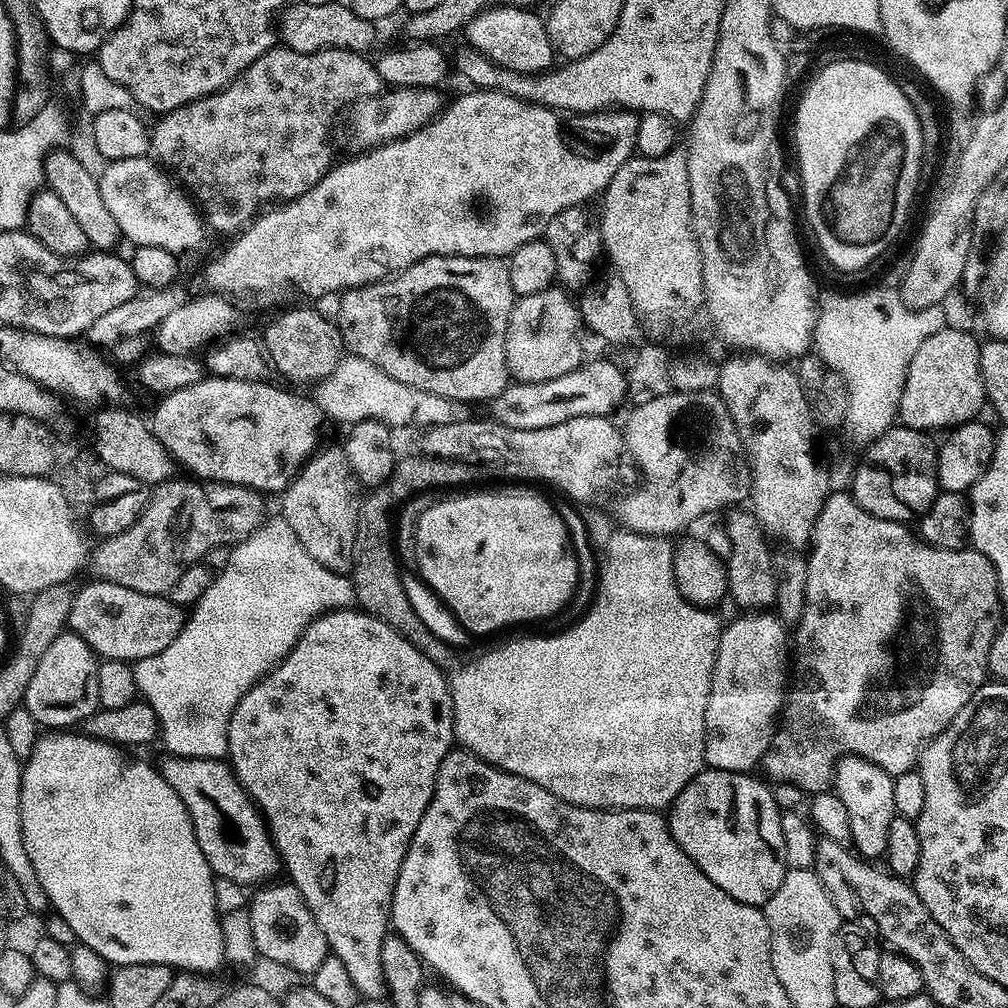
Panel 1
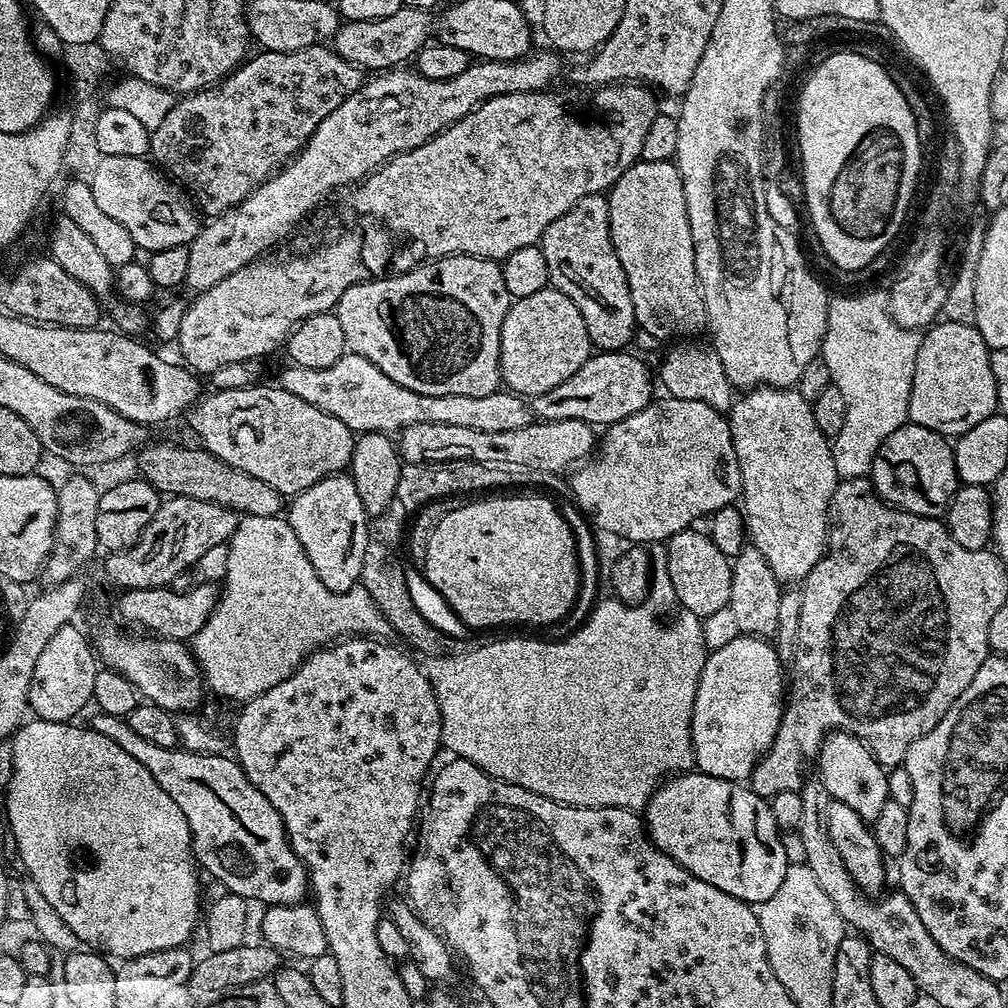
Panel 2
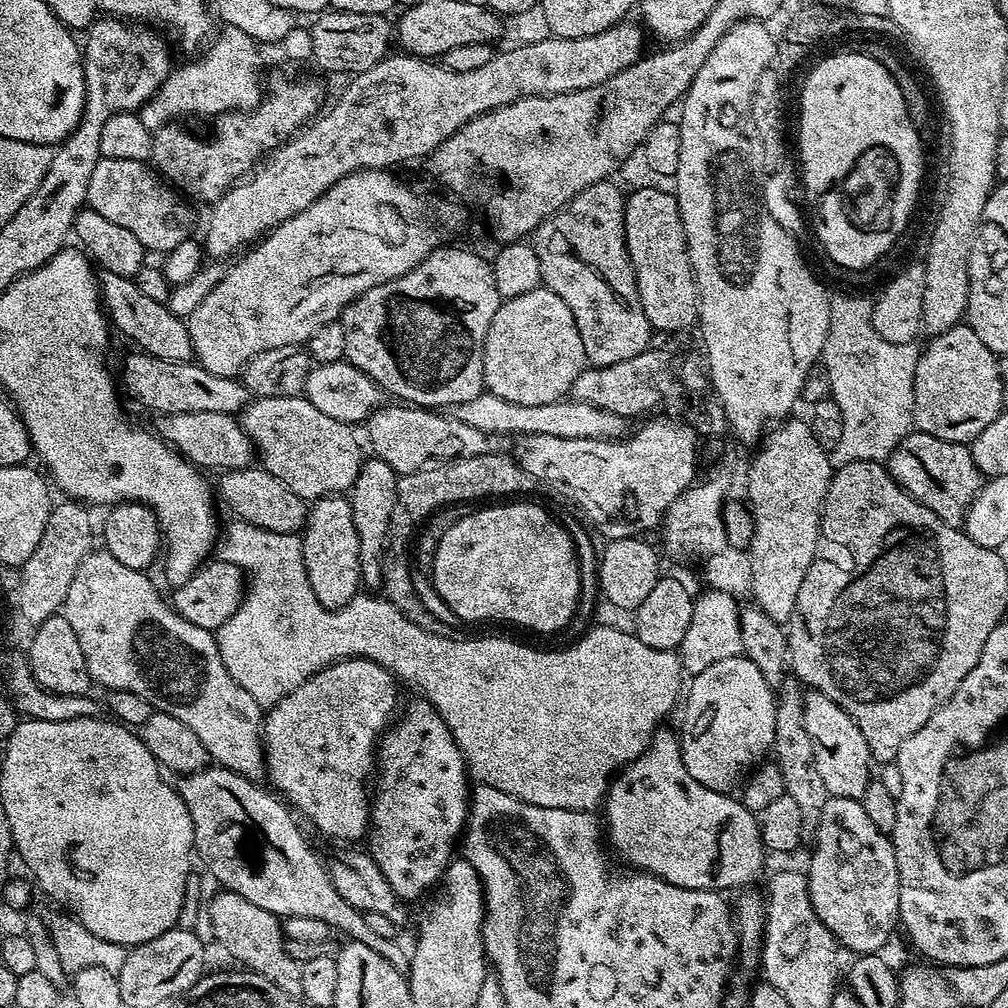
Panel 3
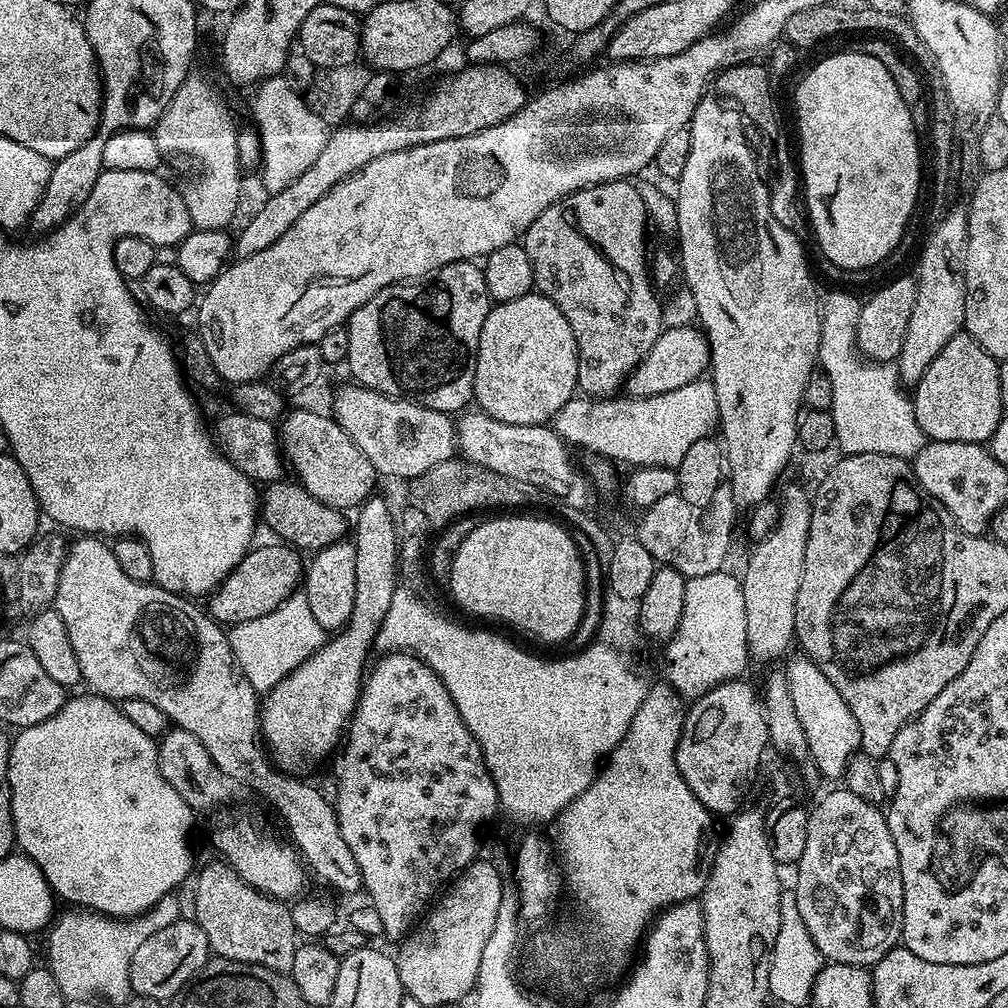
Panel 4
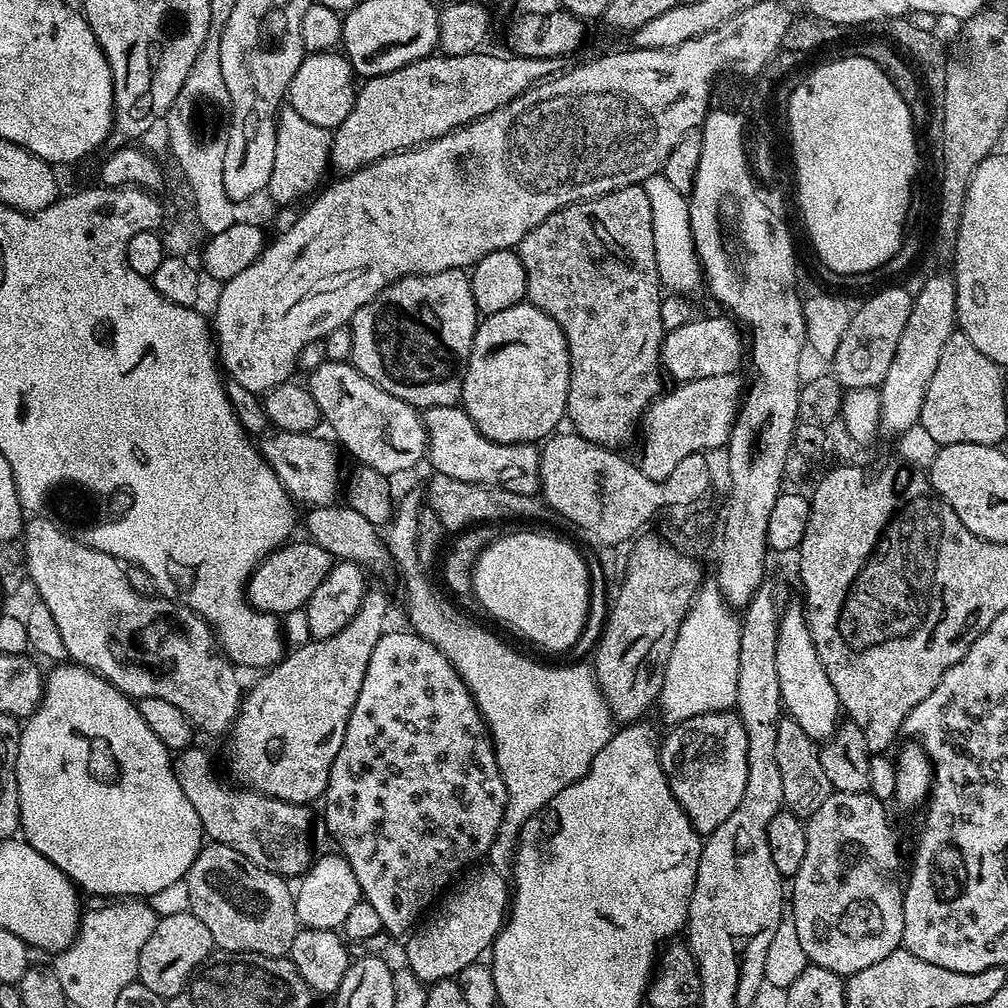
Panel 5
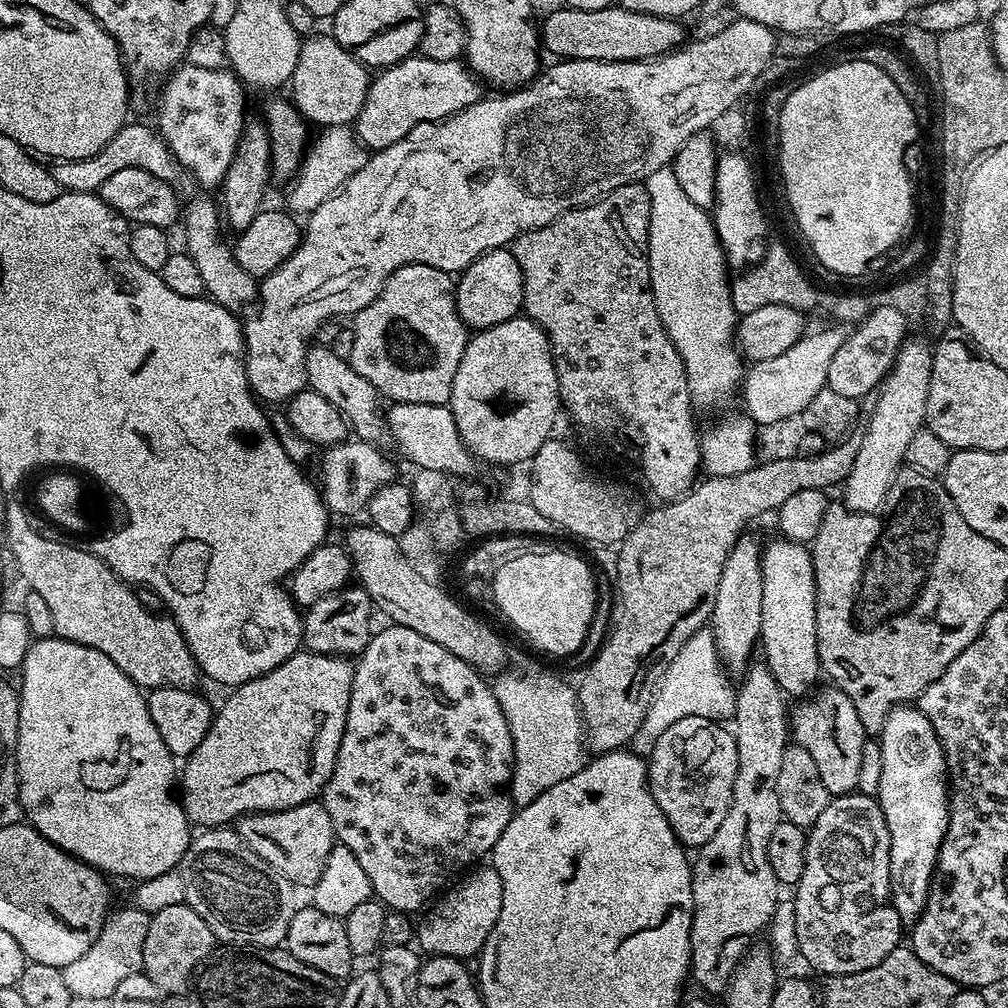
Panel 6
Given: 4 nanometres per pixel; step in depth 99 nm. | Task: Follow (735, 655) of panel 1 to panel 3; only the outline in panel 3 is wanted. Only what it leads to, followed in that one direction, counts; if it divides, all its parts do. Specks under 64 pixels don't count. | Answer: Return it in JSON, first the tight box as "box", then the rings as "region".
{"box":[678,654,776,793],"region":[[[743,654],[714,662],[714,666],[706,666],[706,670],[695,673],[691,680],[692,685],[689,688],[687,685],[686,699],[683,701],[684,729],[679,729],[678,732],[682,762],[694,782],[702,782],[702,786],[710,790],[731,793],[748,780],[753,769],[765,759],[763,756],[772,752],[776,693],[773,685],[762,678],[762,670],[758,670],[756,663]]]}

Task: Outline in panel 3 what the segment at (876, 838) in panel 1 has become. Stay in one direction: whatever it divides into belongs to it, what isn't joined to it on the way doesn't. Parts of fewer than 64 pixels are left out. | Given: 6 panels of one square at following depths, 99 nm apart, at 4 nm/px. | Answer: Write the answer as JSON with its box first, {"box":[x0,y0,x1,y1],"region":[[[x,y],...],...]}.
{"box":[804,690,874,801],"region":[[[811,690],[804,693],[804,721],[806,734],[810,734],[810,742],[814,742],[814,763],[818,765],[818,775],[822,777],[829,797],[863,801],[868,782],[874,776],[874,764],[862,730],[858,730],[850,714],[846,714],[838,702]]]}

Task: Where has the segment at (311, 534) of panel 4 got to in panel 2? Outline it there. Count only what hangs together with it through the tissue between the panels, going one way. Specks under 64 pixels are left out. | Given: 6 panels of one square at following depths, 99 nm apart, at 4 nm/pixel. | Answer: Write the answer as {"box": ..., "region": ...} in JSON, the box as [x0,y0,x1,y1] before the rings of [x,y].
{"box":[139,442,282,516],"region":[[[148,442],[139,449],[139,475],[156,487],[161,494],[198,498],[204,502],[214,502],[231,508],[244,516],[279,516],[282,512],[282,497],[266,482],[246,474],[234,466],[219,460],[205,448],[186,448],[178,444],[152,444]]]}

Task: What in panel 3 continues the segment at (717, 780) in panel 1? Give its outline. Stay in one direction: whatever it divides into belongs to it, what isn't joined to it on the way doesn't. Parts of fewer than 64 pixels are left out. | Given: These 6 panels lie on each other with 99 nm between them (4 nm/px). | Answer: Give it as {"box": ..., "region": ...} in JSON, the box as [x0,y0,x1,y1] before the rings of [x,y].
{"box":[602,731,766,890],"region":[[[657,731],[645,752],[620,769],[608,785],[608,795],[602,805],[602,820],[611,851],[613,848],[633,869],[660,876],[674,886],[690,890],[747,889],[763,874],[766,857],[757,813],[748,810],[735,795],[710,790],[702,786],[702,782],[694,782],[682,762],[679,735],[675,731],[664,731]]]}

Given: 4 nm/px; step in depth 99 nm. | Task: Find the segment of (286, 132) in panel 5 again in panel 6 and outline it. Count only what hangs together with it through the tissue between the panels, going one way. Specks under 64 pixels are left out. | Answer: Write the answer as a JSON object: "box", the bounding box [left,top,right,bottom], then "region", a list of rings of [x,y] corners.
{"box":[286,125,370,214],"region":[[[334,125],[325,127],[320,132],[321,136],[311,141],[310,147],[304,153],[304,162],[300,171],[294,177],[292,189],[286,192],[286,208],[292,214],[310,214],[326,202],[338,189],[344,187],[345,182],[354,178],[362,166],[366,166],[370,152],[361,143],[355,131],[349,125]]]}

